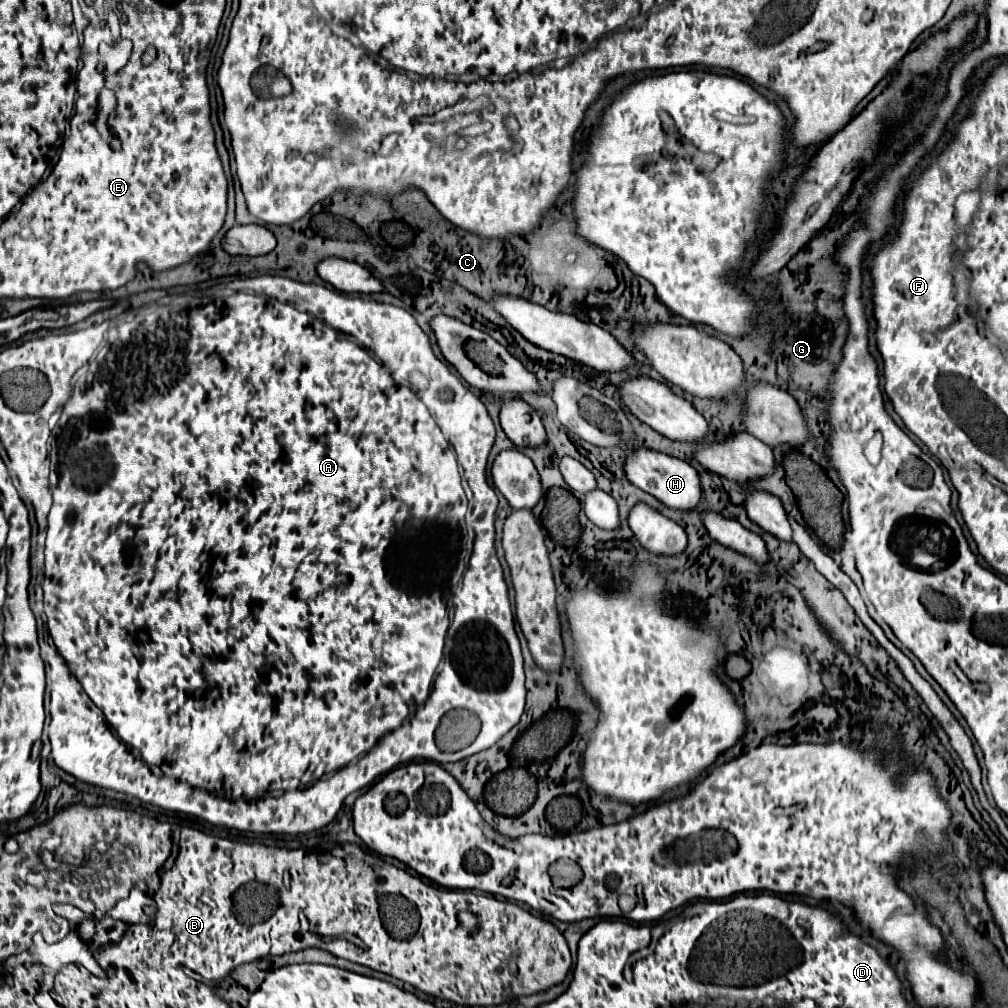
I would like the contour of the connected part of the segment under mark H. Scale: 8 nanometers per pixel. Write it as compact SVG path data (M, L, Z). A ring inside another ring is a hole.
M641 447L641 449L635 449L635 453L631 457L627 457L625 473L627 473L627 479L633 485L651 493L653 497L657 497L669 509L695 511L705 501L705 493L703 493L703 487L701 487L699 473L687 461L681 461L677 457L669 457L669 455Z

